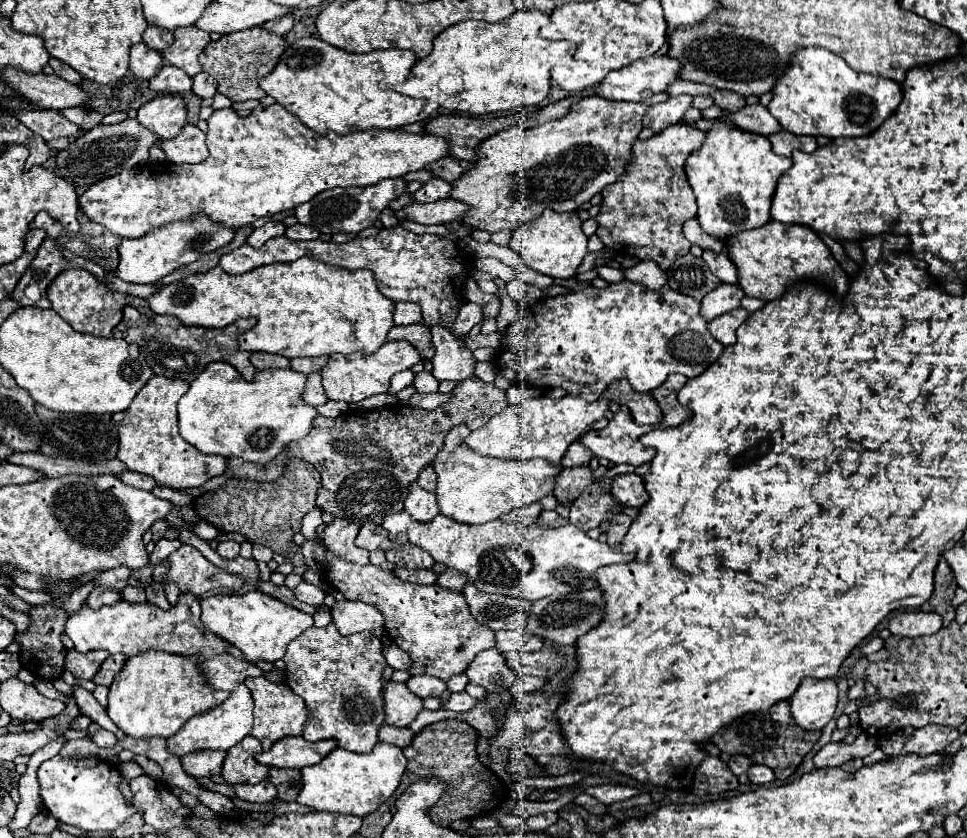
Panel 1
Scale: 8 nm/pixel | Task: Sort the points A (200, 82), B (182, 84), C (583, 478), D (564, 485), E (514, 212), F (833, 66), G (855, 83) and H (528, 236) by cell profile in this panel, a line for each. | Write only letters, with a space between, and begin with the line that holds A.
A
B
C D
E
F G
H

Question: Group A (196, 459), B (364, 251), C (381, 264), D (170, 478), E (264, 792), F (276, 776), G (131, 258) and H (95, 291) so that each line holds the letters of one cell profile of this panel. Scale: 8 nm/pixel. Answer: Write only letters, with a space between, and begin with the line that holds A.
A D
B C
E
F
G
H

